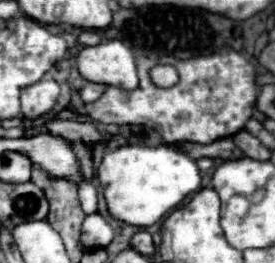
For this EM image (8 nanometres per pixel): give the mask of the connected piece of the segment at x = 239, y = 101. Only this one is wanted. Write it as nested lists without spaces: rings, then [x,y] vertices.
[[[223,47],[209,57],[193,57],[187,61],[171,59],[171,65],[179,73],[179,83],[169,89],[153,85],[149,71],[151,67],[165,63],[159,59],[141,57],[139,61],[139,87],[125,91],[119,87],[107,87],[107,91],[93,103],[87,105],[87,115],[101,123],[111,125],[139,125],[157,131],[165,143],[213,143],[223,137],[231,137],[245,127],[253,115],[257,97],[255,67],[239,51]]]

